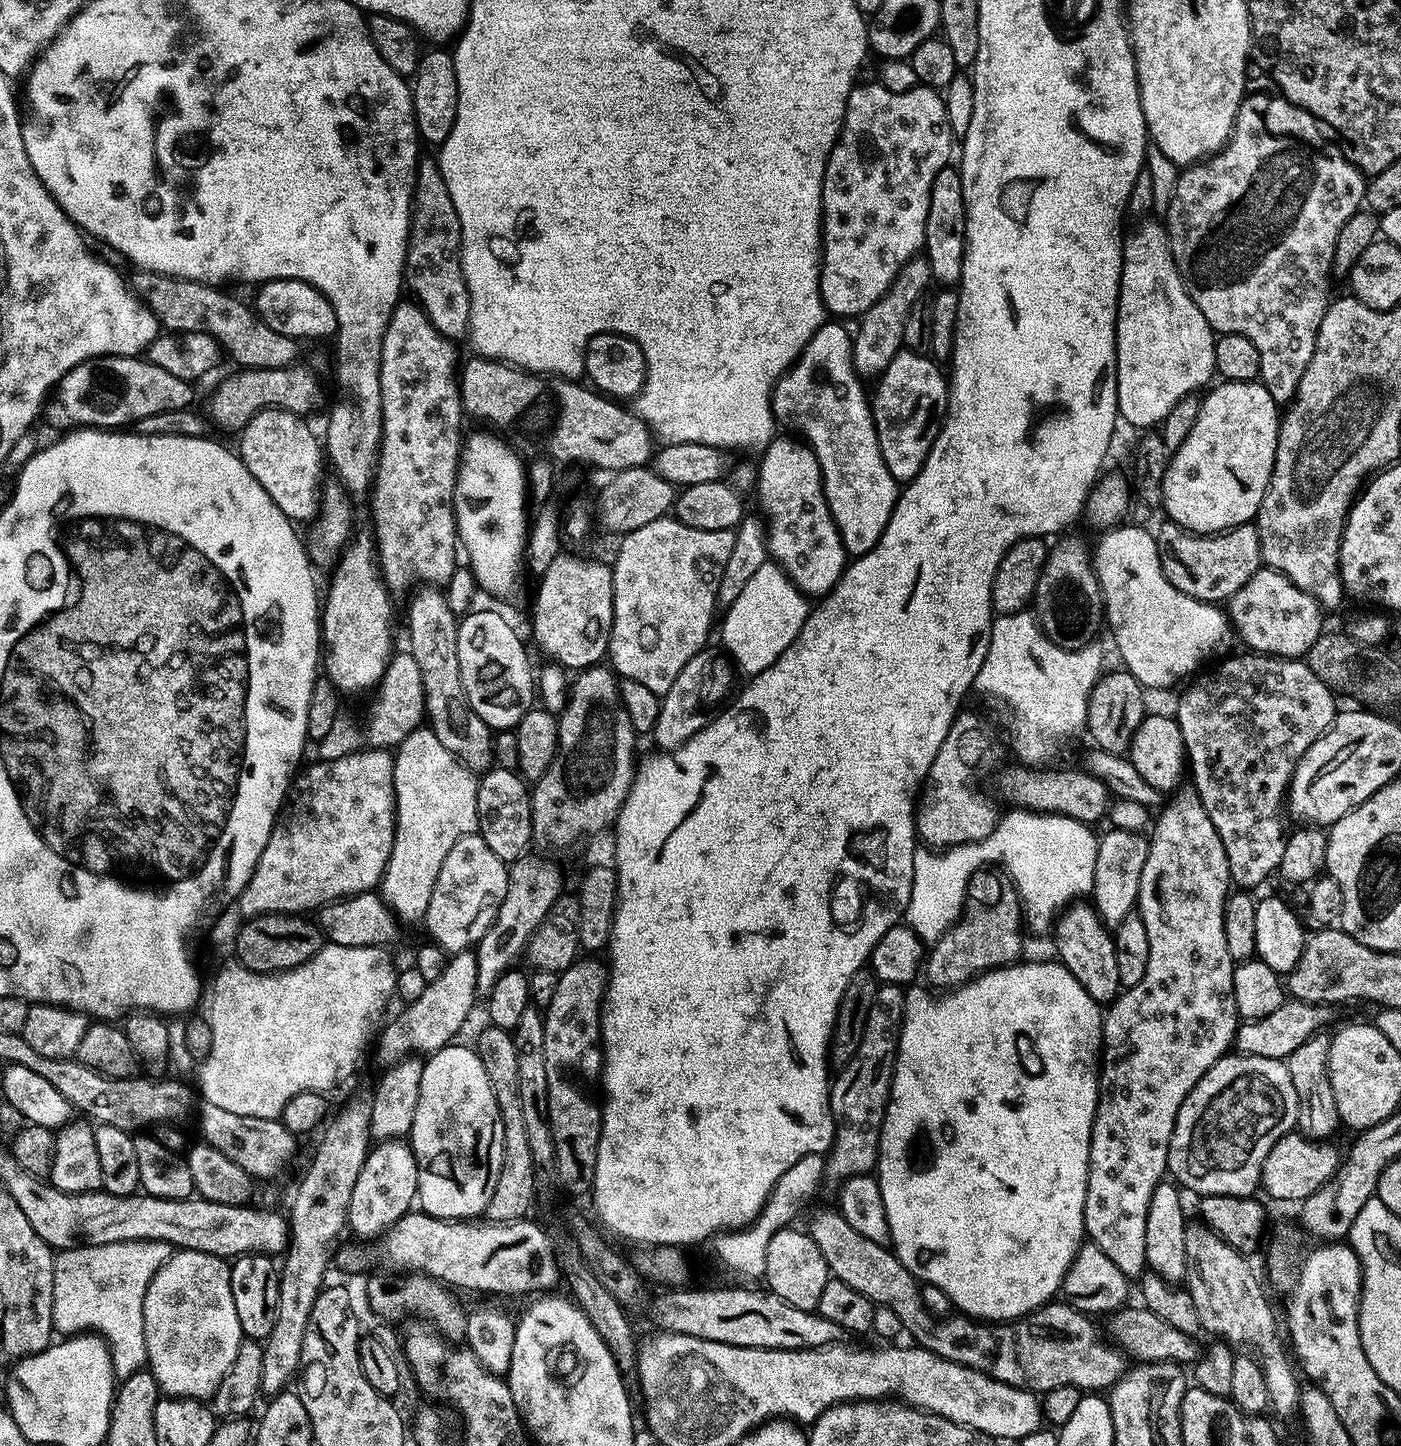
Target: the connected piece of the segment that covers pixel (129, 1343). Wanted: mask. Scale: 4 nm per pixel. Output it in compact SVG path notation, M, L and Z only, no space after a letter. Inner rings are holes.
M127 1240L102 1246L65 1248L55 1257L52 1326L65 1337L95 1334L108 1344L117 1381L145 1369L148 1363L144 1333L146 1290L176 1249L161 1240Z

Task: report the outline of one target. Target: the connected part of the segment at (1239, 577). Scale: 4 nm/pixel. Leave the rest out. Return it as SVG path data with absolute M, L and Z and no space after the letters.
M1164 522L1160 529L1155 529L1154 535L1166 578L1170 578L1170 582L1182 590L1182 594L1195 600L1227 602L1262 567L1260 539L1255 523L1240 524L1226 532L1201 534Z

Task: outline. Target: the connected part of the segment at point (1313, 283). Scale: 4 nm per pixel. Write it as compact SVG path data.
M1256 92L1245 95L1240 103L1240 109L1236 115L1236 125L1232 127L1232 134L1227 144L1215 156L1185 167L1180 172L1180 177L1174 190L1174 198L1167 209L1166 227L1168 240L1172 243L1172 257L1176 259L1176 268L1180 271L1180 277L1184 279L1186 290L1190 298L1202 310L1206 322L1210 322L1213 332L1217 334L1242 334L1258 346L1260 355L1259 383L1274 398L1278 406L1287 406L1296 399L1296 391L1302 382L1302 374L1306 374L1306 366L1310 366L1310 358L1314 354L1314 346L1318 338L1318 330L1322 326L1322 318L1326 314L1332 292L1332 280L1334 273L1334 242L1338 242L1338 230L1342 230L1346 218L1350 214L1361 211L1366 200L1366 176L1359 168L1355 168L1345 157L1339 143L1332 144L1328 152L1320 141L1318 133L1312 129L1313 117L1302 111L1297 104L1292 104L1286 97L1273 94L1267 96L1264 92Z

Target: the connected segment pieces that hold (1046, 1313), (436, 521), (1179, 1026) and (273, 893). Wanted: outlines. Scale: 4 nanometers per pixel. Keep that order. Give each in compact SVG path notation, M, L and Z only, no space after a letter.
M839 1211L814 1213L812 1221L806 1225L806 1231L814 1238L814 1242L818 1242L818 1250L822 1250L822 1258L826 1258L826 1266L835 1279L846 1282L846 1286L854 1286L854 1290L858 1290L858 1294L871 1300L873 1305L894 1310L894 1314L898 1314L902 1322L904 1332L912 1335L916 1339L913 1341L919 1347L950 1362L958 1362L998 1382L1006 1382L1015 1388L1037 1394L1055 1390L1058 1386L1074 1386L1084 1394L1100 1394L1113 1388L1130 1368L1124 1353L1106 1339L1101 1329L1101 1333L1096 1329L1096 1324L1092 1321L1095 1319L1091 1315L1079 1312L1067 1302L1049 1302L1029 1316L1021 1316L1020 1319L1011 1322L981 1322L963 1314L937 1318L926 1310L922 1302L920 1284L916 1277L910 1274L910 1270L902 1266L891 1247L870 1242L870 1238L862 1238L862 1234L858 1234L858 1230L854 1230L854 1226L850 1226L850 1222L846 1222Z
M401 302L396 305L382 338L380 385L384 429L376 479L370 493L371 527L380 557L380 570L389 589L396 594L411 593L417 586L446 586L458 567L456 510L452 506L452 496L456 492L456 474L462 451L460 423L465 423L466 417L460 404L458 360L456 364L456 352L452 348L455 348L453 341L434 330L419 304Z
M1184 786L1179 789L1171 797L1172 800L1168 804L1168 808L1161 807L1159 809L1160 817L1155 817L1154 823L1151 825L1150 839L1148 840L1148 857L1146 858L1146 866L1142 866L1142 882L1138 886L1138 911L1142 922L1146 922L1146 938L1150 938L1150 962L1146 962L1146 974L1142 974L1142 982L1138 982L1138 986L1121 991L1120 995L1107 1005L1106 1011L1103 1013L1104 1017L1104 1039L1102 1041L1102 1063L1100 1065L1100 1099L1096 1102L1096 1117L1092 1123L1092 1141L1090 1142L1090 1162L1088 1163L1088 1185L1086 1186L1086 1206L1084 1207L1084 1231L1087 1239L1093 1244L1097 1244L1101 1250L1106 1254L1106 1258L1110 1258L1118 1270L1122 1270L1124 1276L1130 1280L1139 1279L1147 1269L1146 1260L1146 1214L1150 1210L1150 1198L1154 1198L1154 1190L1165 1179L1168 1172L1168 1147L1170 1146L1170 1138L1174 1130L1174 1122L1178 1118L1178 1110L1182 1106L1182 1102L1186 1098L1186 1094L1190 1094L1190 1090L1194 1090L1194 1086L1202 1078L1202 1074L1206 1074L1206 1070L1210 1070L1210 1066L1214 1066L1214 1062L1218 1062L1222 1057L1229 1055L1230 1049L1233 1047L1236 1030L1241 1023L1240 1015L1236 1009L1234 1002L1234 961L1230 950L1226 950L1226 930L1224 929L1224 907L1230 895L1230 885L1232 879L1230 878L1230 866L1226 858L1226 850L1222 846L1222 838L1218 838L1218 830L1214 830L1214 822L1210 822L1210 818L1206 814L1206 810L1200 801L1200 795L1196 792L1195 787Z
M368 746L336 761L321 760L307 765L293 779L282 815L266 842L266 850L262 850L254 874L242 890L238 901L241 917L265 916L271 912L304 914L309 911L307 908L319 910L335 900L373 891L390 862L395 833L394 756L389 749Z

